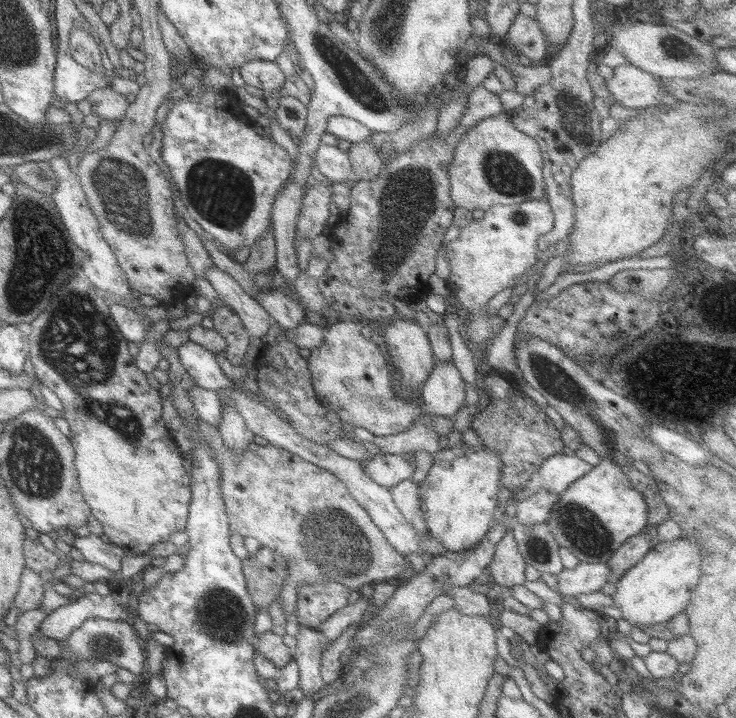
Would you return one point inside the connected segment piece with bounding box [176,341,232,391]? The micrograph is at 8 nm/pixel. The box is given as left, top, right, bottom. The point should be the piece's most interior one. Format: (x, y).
(201, 365)

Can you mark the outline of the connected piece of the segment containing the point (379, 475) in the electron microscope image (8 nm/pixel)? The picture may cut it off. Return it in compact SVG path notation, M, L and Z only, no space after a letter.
M372 453L368 461L362 462L362 472L373 483L389 490L395 484L408 480L414 466L401 455Z

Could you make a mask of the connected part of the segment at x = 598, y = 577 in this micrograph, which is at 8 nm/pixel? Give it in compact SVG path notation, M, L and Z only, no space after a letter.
M578 562L574 568L563 569L557 575L557 592L565 599L599 591L609 574L606 562Z

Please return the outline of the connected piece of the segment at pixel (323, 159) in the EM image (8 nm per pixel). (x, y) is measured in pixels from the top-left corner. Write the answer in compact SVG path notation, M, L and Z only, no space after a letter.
M319 143L314 162L317 172L325 176L329 183L349 183L351 188L355 182L348 154L336 146Z

